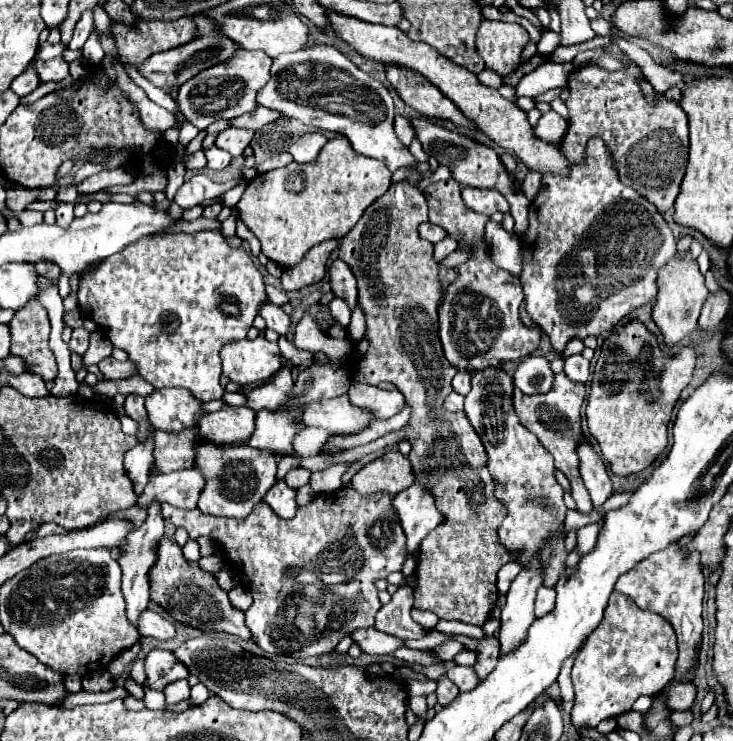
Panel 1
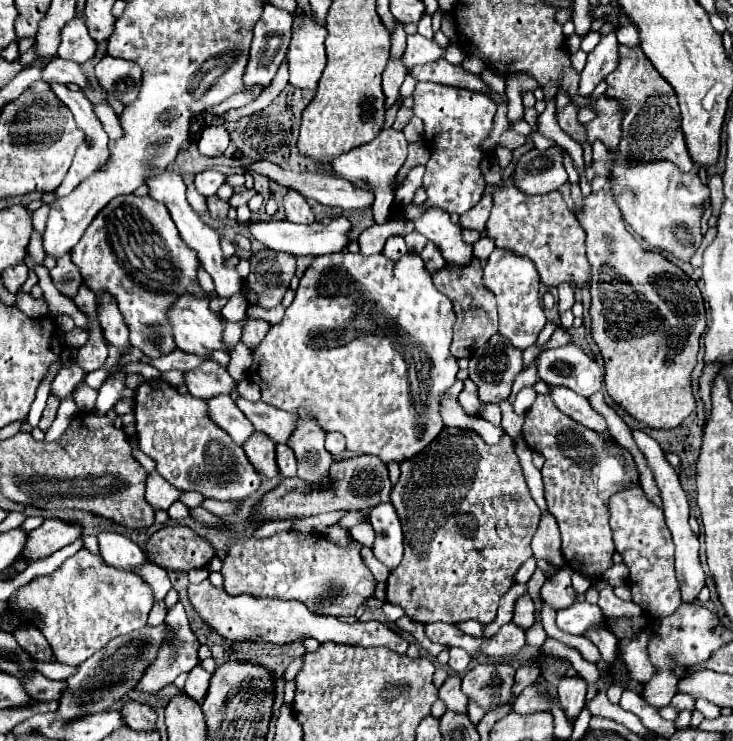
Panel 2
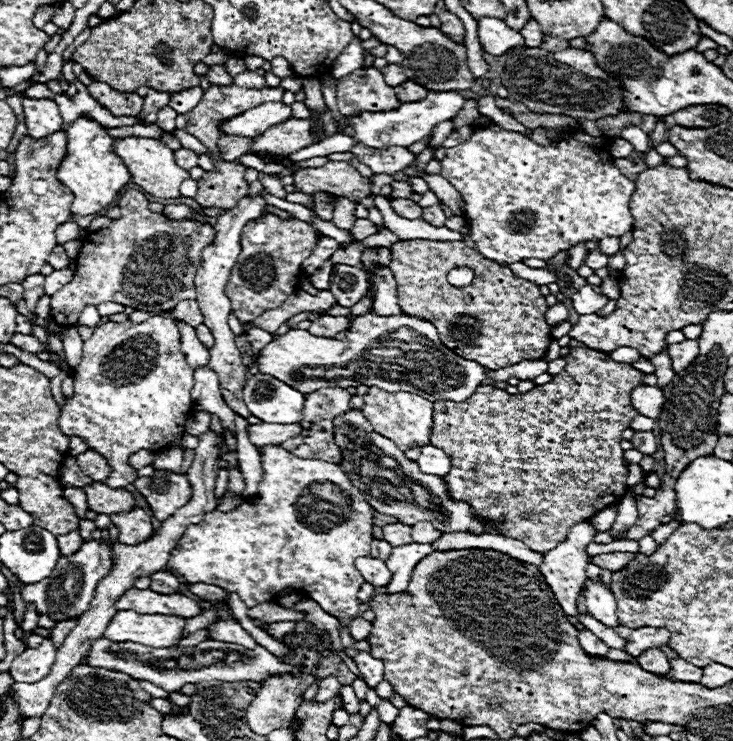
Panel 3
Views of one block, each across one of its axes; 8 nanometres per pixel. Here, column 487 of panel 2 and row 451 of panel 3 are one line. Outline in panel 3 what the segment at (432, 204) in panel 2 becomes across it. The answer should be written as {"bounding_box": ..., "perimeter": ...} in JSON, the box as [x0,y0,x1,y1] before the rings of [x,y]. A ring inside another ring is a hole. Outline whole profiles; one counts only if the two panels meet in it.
{"bounding_box":[58,316,194,488],"perimeter":[[[150,316],[146,322],[140,322],[140,324],[134,324],[130,320],[126,322],[106,322],[102,326],[98,326],[92,334],[90,340],[84,342],[84,354],[82,354],[82,362],[72,370],[72,378],[74,378],[74,396],[72,398],[66,398],[64,402],[64,408],[60,408],[60,416],[58,416],[58,428],[70,438],[70,436],[80,436],[90,450],[96,450],[98,454],[102,454],[108,464],[110,464],[110,476],[106,478],[104,484],[108,484],[110,488],[124,488],[128,484],[132,484],[138,474],[136,470],[130,466],[130,456],[138,450],[152,450],[152,452],[158,452],[162,448],[180,448],[182,446],[182,434],[186,432],[186,422],[192,414],[192,408],[188,410],[188,394],[192,392],[192,386],[194,386],[194,372],[192,368],[188,366],[182,350],[180,350],[180,330],[174,322],[174,318],[170,316]]]}

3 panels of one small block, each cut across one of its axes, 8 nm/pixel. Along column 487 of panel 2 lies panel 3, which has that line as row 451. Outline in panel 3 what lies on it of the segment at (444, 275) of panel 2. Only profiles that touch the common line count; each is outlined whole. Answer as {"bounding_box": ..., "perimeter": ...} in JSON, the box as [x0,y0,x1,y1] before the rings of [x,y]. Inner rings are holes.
{"bounding_box":[280,388,352,464],"perimeter":[[[320,388],[312,394],[306,394],[304,418],[300,422],[302,434],[298,438],[290,438],[290,440],[282,442],[280,446],[284,450],[288,450],[290,454],[296,454],[298,458],[318,458],[318,460],[340,464],[342,462],[342,450],[338,444],[334,444],[334,424],[332,422],[336,416],[352,410],[350,398],[352,398],[352,394],[346,388]]]}

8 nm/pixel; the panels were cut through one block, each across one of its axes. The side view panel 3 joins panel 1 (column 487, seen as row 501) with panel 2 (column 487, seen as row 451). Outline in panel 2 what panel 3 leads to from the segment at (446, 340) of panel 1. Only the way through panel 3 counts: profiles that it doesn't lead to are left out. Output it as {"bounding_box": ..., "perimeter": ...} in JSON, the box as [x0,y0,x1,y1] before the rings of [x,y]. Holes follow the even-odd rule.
{"bounding_box":[484,250,546,350],"perimeter":[[[498,250],[490,254],[486,266],[484,266],[484,284],[488,290],[496,294],[498,302],[498,332],[504,334],[516,348],[526,350],[536,342],[538,332],[546,324],[546,316],[542,312],[538,284],[540,276],[536,274],[536,266],[532,266],[530,258],[520,258],[518,254],[508,254],[508,250]]]}

